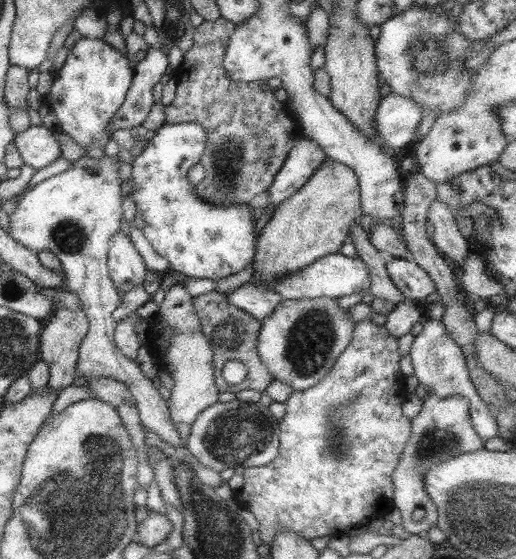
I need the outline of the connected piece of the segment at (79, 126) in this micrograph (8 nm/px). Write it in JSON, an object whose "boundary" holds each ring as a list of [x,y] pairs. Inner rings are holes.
{"boundary":[[[81,36],[74,40],[66,60],[52,74],[50,92],[42,96],[41,101],[58,119],[58,130],[68,135],[84,152],[91,146],[104,149],[111,138],[107,127],[123,104],[132,80],[133,70],[126,56],[100,39]]]}

